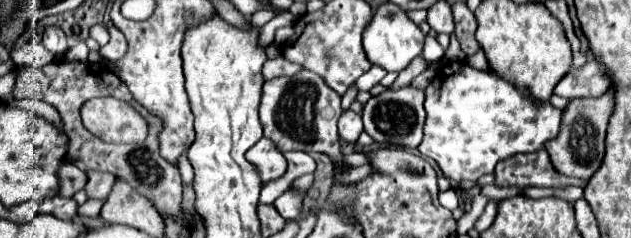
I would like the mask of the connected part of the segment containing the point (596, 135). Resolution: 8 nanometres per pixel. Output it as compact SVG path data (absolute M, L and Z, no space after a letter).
M607 91L599 99L573 99L569 101L567 109L563 111L563 121L561 121L561 131L559 135L547 143L547 153L551 155L551 163L555 169L563 175L571 177L581 177L589 179L603 161L603 139L607 131L607 121L611 117L611 107L613 107L613 93Z

